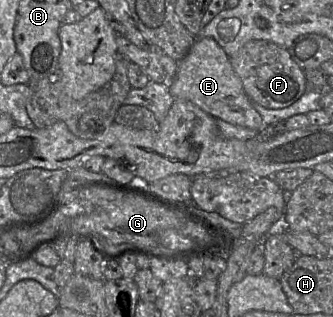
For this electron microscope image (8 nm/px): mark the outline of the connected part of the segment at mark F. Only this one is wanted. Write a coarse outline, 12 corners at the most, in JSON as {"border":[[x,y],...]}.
{"border":[[251,40],[229,57],[252,102],[282,109],[306,92],[288,50]]}

